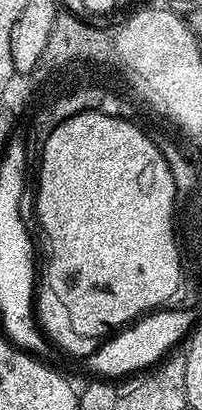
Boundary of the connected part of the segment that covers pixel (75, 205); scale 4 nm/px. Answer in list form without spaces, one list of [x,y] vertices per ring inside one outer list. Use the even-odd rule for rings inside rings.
[[[98,111],[74,114],[72,118],[59,123],[46,139],[44,153],[40,157],[40,185],[35,186],[36,220],[39,228],[44,228],[48,236],[48,245],[52,250],[48,253],[48,286],[50,293],[60,293],[60,298],[72,310],[72,318],[76,320],[74,330],[79,332],[101,332],[102,327],[119,330],[129,323],[135,322],[141,315],[161,308],[176,293],[176,288],[182,280],[181,252],[178,244],[178,233],[174,228],[174,214],[176,210],[175,179],[177,174],[166,156],[165,150],[151,137],[148,138],[127,116],[106,115]]]

